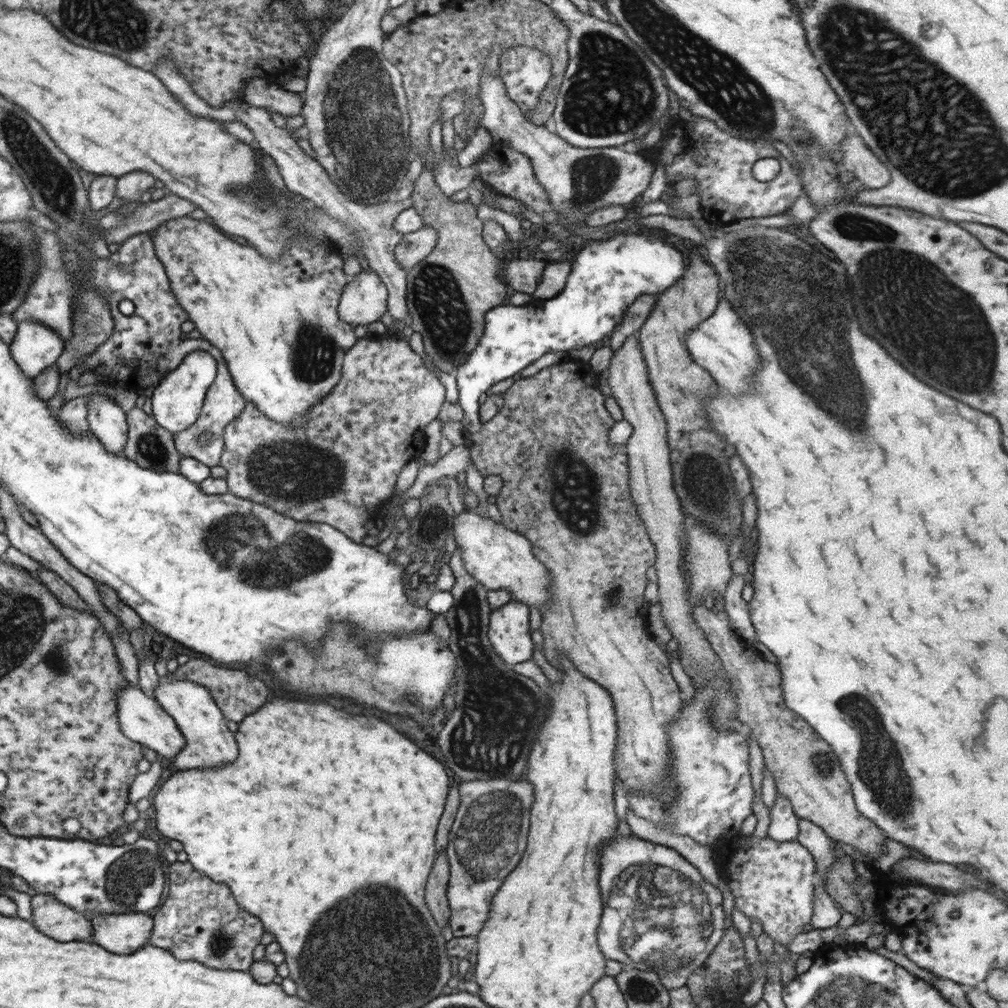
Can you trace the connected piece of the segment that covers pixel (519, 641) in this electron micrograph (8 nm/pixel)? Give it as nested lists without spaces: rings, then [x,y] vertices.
[[[510,601],[500,608],[491,609],[489,614],[488,636],[496,654],[502,660],[514,666],[532,659],[534,645],[530,631],[529,606],[523,602]]]

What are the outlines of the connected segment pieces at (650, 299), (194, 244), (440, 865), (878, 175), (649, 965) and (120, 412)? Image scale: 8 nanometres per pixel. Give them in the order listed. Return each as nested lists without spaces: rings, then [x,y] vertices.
[[[642,294],[642,296],[638,296],[634,300],[634,304],[630,304],[630,308],[626,308],[622,320],[618,326],[614,327],[612,334],[608,338],[613,352],[620,348],[630,335],[639,330],[650,311],[654,310],[654,304],[656,304],[654,295]]]
[[[189,216],[178,217],[160,223],[154,232],[155,254],[166,270],[172,293],[174,293],[178,305],[186,312],[189,320],[194,323],[196,330],[202,334],[202,338],[211,342],[216,348],[221,349],[222,356],[226,357],[226,364],[229,365],[229,374],[242,396],[245,396],[248,403],[255,404],[258,409],[261,409],[272,420],[278,421],[287,427],[301,427],[307,421],[305,414],[308,408],[320,402],[326,395],[329,395],[334,386],[340,382],[344,355],[358,340],[353,331],[354,326],[344,322],[338,316],[340,298],[342,298],[343,288],[348,282],[342,268],[343,258],[340,255],[335,255],[331,258],[331,254],[326,248],[310,246],[310,237],[298,236],[294,237],[294,240],[288,244],[288,248],[282,254],[280,262],[270,262],[252,245],[241,246],[234,240],[230,240],[222,232],[216,231],[209,219],[196,220]]]
[[[446,849],[438,854],[438,858],[436,858],[432,865],[425,886],[427,907],[441,929],[449,925],[449,918],[451,917],[447,899],[449,878],[448,849]]]
[[[856,134],[843,138],[839,161],[868,189],[879,189],[890,182],[890,171],[866,148],[866,144],[860,142]]]
[[[619,833],[615,836],[620,836],[620,838],[616,838],[616,840],[612,840],[612,844],[608,844],[604,850],[602,850],[602,860],[600,860],[600,890],[602,890],[602,900],[606,900],[606,906],[604,906],[604,916],[602,916],[602,924],[600,924],[600,928],[598,928],[598,944],[600,946],[600,950],[602,954],[607,958],[607,960],[617,960],[624,962],[624,964],[628,967],[636,966],[638,969],[644,970],[653,970],[658,975],[658,980],[661,980],[662,987],[666,987],[666,989],[670,992],[672,989],[682,988],[687,984],[688,977],[700,966],[703,962],[710,956],[710,953],[715,949],[715,946],[721,941],[721,938],[724,936],[726,926],[729,924],[728,916],[725,914],[723,909],[723,892],[715,887],[713,884],[710,884],[701,874],[700,871],[690,862],[686,861],[682,855],[680,855],[676,850],[650,842],[648,840],[644,840],[634,834],[627,835],[626,837],[622,837]]]
[[[91,394],[87,398],[89,398],[89,427],[92,434],[96,435],[112,454],[124,455],[123,448],[128,434],[124,410],[116,402],[101,394]]]

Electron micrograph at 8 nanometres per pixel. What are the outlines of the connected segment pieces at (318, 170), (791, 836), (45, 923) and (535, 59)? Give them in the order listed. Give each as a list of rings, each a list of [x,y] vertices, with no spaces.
[[[242,101],[242,104],[236,106],[235,108],[235,120],[238,122],[242,122],[242,124],[246,124],[246,126],[252,131],[254,134],[254,143],[253,146],[259,148],[259,150],[263,150],[268,156],[276,163],[278,167],[280,176],[284,179],[284,184],[287,188],[295,193],[300,194],[304,198],[310,200],[317,208],[321,208],[326,214],[329,214],[332,218],[337,218],[341,220],[341,222],[345,222],[345,224],[349,224],[346,226],[346,231],[351,232],[352,228],[356,231],[356,237],[360,238],[360,243],[362,243],[362,249],[364,249],[364,253],[366,253],[366,259],[368,259],[368,266],[370,269],[374,270],[382,283],[386,285],[388,292],[388,304],[387,311],[394,318],[394,320],[403,321],[406,325],[404,327],[404,339],[410,339],[412,336],[412,330],[409,328],[410,318],[408,313],[408,304],[406,304],[406,292],[407,291],[407,282],[406,274],[407,271],[404,271],[398,263],[396,263],[395,258],[395,250],[397,246],[402,242],[402,234],[398,233],[396,229],[393,227],[394,219],[400,212],[406,210],[411,207],[411,198],[407,198],[406,200],[397,200],[397,201],[386,201],[381,202],[380,204],[360,204],[359,202],[354,202],[350,200],[345,194],[341,193],[341,190],[330,180],[329,174],[318,164],[318,161],[312,157],[308,157],[302,149],[296,143],[296,139],[292,138],[292,135],[285,128],[276,126],[271,117],[271,112],[267,109],[260,107],[253,107],[252,105],[246,104],[246,102]]]
[[[778,794],[774,806],[770,810],[770,824],[767,836],[773,841],[792,842],[797,840],[799,818],[793,811],[791,802]]]
[[[31,893],[31,909],[31,921],[54,940],[72,942],[92,941],[94,938],[95,930],[89,918],[52,895]]]
[[[520,45],[507,48],[499,61],[499,76],[505,84],[507,95],[528,118],[552,76],[550,57],[536,48]]]

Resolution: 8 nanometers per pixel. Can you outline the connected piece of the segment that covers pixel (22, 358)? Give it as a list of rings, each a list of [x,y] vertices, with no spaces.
[[[32,319],[17,323],[11,342],[13,359],[30,380],[35,380],[64,354],[62,336],[54,329]]]

